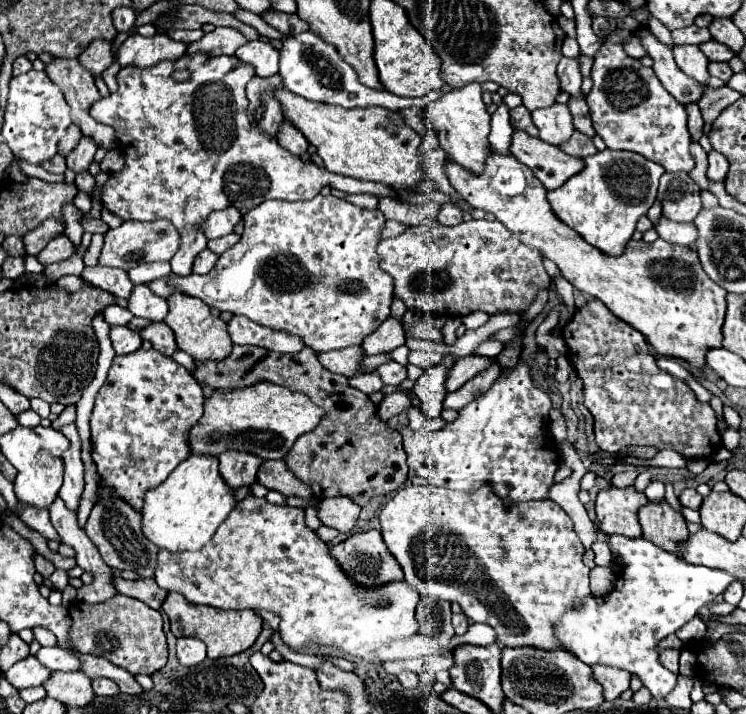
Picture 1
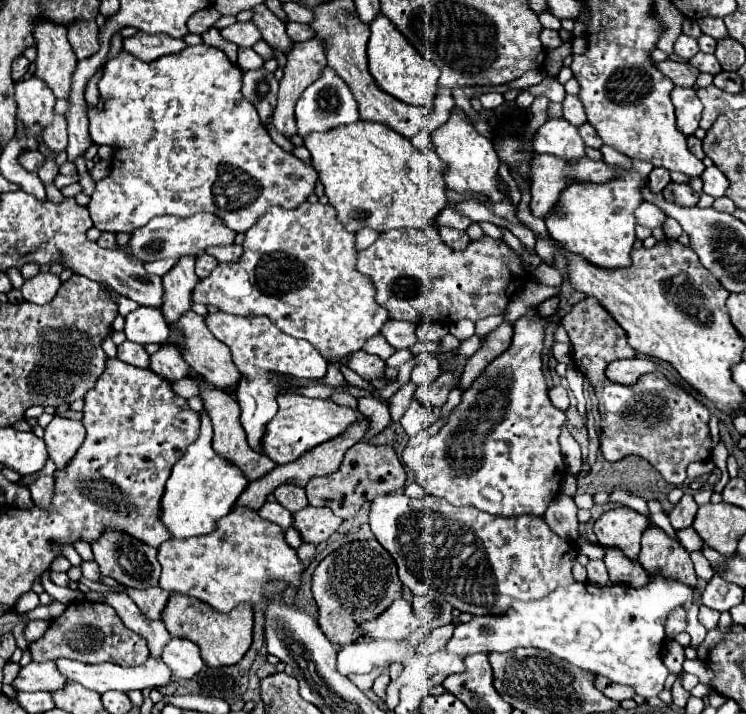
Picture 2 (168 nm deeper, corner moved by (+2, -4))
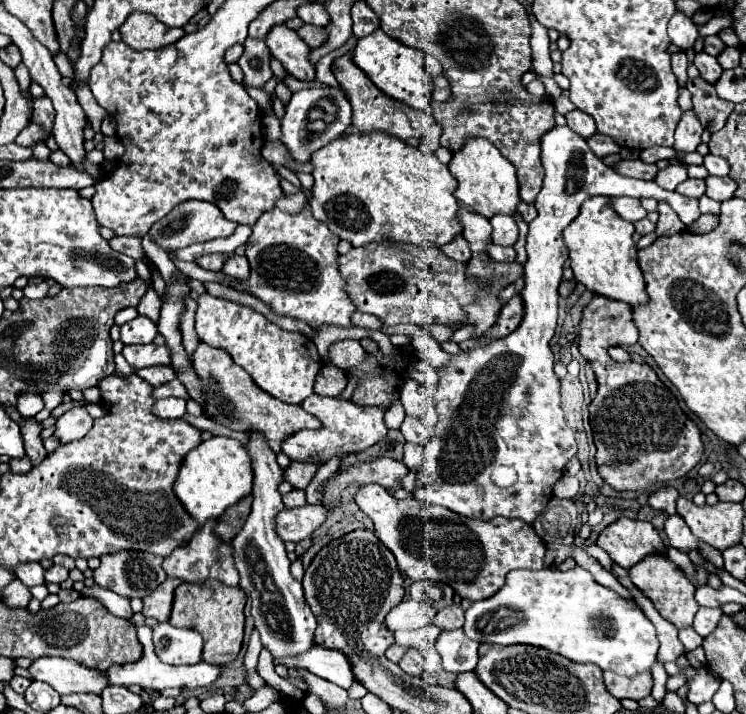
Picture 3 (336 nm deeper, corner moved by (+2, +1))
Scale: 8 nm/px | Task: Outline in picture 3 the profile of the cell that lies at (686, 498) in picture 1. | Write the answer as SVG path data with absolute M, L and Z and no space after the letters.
M669 515L667 521L665 521L665 533L671 541L673 547L681 549L681 551L691 551L691 549L697 549L697 539L695 535L691 533L691 529L685 525L685 521L681 519L681 515Z

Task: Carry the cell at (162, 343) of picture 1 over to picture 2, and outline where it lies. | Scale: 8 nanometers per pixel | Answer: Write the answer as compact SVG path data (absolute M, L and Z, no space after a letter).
M163 344L161 350L151 356L151 370L155 374L159 374L163 380L175 382L175 380L181 380L187 376L189 366L183 360L183 356L179 354L179 350Z

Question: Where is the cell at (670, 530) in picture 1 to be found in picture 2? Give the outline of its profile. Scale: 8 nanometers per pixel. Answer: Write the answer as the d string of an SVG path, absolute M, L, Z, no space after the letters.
M649 526L643 534L639 564L649 574L651 570L659 570L661 574L667 574L667 578L675 578L675 582L687 582L687 586L697 584L689 552L679 544L679 540L669 538L657 526Z

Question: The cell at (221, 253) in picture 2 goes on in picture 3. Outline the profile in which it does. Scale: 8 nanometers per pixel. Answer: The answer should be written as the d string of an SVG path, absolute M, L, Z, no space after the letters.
M229 253L227 261L223 265L223 273L235 279L245 279L249 273L249 263L245 255L237 255L237 253Z

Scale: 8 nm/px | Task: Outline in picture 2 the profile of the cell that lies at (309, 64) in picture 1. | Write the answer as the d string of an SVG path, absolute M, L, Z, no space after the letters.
M327 66L325 72L321 74L321 78L317 82L313 82L297 100L295 106L295 122L297 122L297 136L305 138L311 132L329 132L337 126L345 126L345 124L353 124L359 120L359 110L357 110L357 102L351 94L351 90L347 88L347 84Z

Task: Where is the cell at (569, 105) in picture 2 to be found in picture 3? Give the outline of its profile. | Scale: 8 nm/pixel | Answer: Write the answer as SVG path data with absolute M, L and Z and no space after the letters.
M581 109L569 111L569 113L565 115L565 119L567 119L567 125L569 125L575 133L579 133L581 137L591 137L591 133L597 131L597 129L595 129L595 121L593 121L585 111L581 111Z

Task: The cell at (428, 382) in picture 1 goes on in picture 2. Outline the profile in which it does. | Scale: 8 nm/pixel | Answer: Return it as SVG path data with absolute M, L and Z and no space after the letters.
M413 400L399 422L401 422L403 430L407 432L407 436L417 436L419 432L427 430L435 422L435 418L429 408L425 408L419 400Z

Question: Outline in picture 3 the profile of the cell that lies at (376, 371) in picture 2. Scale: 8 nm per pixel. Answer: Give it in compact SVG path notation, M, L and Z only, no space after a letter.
M345 339L345 341L337 341L329 347L329 357L331 357L333 365L349 371L353 367L359 367L367 359L367 351L361 347L359 341Z

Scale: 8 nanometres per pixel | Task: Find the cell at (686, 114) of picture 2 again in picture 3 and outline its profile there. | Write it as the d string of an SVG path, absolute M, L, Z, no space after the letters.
M693 109L683 111L677 129L675 129L675 151L695 151L697 145L701 143L701 133L703 133L703 125L699 121L699 117L695 115Z

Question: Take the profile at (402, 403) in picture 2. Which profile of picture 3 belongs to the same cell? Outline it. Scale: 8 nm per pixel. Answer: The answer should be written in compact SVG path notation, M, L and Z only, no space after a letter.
M313 393L311 397L307 397L303 401L303 409L307 413L315 415L323 423L323 427L321 429L301 429L301 431L289 435L281 443L281 451L293 461L309 461L309 459L317 457L321 463L325 463L327 459L331 459L337 453L363 451L363 449L375 445L377 441L381 441L389 431L385 419L383 419L383 415L385 415L383 407L375 407L375 405L361 407L361 405L355 405L353 401L321 397L321 395Z

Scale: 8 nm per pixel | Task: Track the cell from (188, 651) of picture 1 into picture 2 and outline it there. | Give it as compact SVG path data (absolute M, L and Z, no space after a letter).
M171 638L167 648L163 648L161 658L173 670L175 678L193 678L203 668L199 646L185 638Z

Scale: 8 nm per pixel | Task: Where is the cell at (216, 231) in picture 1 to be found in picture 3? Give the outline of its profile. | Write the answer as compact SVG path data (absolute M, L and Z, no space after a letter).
M185 201L183 205L177 205L171 213L167 213L163 219L159 219L151 229L149 229L149 237L153 237L153 241L165 249L165 251L175 251L181 247L187 247L191 243L203 243L203 241L211 241L217 237L229 237L231 233L235 233L237 223L227 221L225 215L207 201Z

